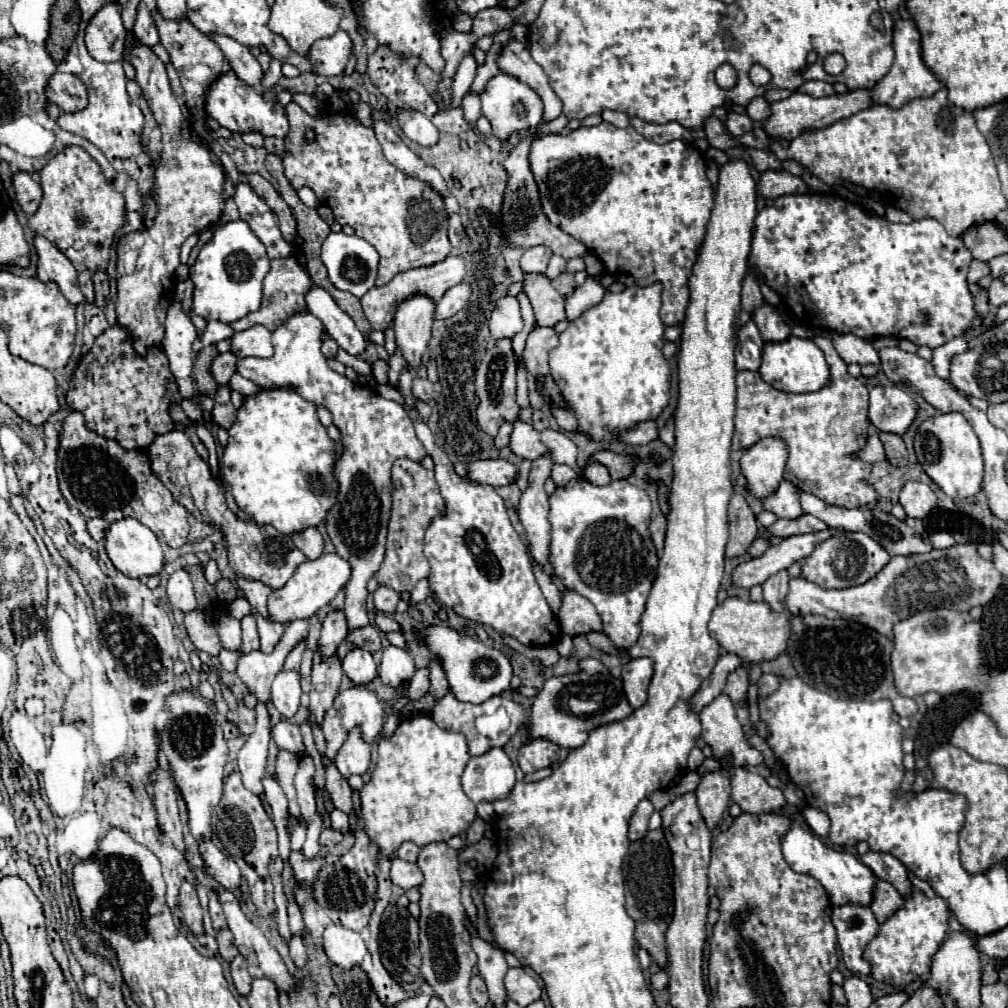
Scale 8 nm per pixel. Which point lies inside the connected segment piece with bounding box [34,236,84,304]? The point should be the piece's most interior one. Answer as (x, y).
(52, 264)

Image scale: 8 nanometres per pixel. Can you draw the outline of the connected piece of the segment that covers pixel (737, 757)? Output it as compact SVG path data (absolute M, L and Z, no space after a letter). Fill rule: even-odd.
M720 694L714 702L710 702L706 708L702 708L700 720L702 720L702 740L714 750L716 758L722 758L722 756L730 754L734 766L760 766L764 764L762 754L744 740L742 726L736 720L736 708L726 694Z

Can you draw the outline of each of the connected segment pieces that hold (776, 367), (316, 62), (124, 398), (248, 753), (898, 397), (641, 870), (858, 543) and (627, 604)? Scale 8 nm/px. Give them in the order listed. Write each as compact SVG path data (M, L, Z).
M790 336L782 342L766 342L762 350L762 366L758 372L766 384L778 390L796 392L796 394L820 390L822 386L828 384L828 378L830 378L830 370L822 350L812 340L796 338L796 336Z
M338 30L330 38L316 40L306 54L318 76L340 76L344 74L346 60L352 48L352 40L344 30Z
M112 326L96 338L94 346L76 366L72 382L66 394L68 408L82 412L92 432L116 440L126 450L148 448L152 438L156 440L174 430L168 406L182 398L168 368L166 354L160 348L150 348L142 358L134 352L128 332L120 326Z
M256 704L256 726L254 732L248 736L244 748L238 752L238 770L242 774L242 782L254 794L262 794L262 776L268 762L268 742L270 742L270 718L266 704Z
M876 386L870 390L870 422L880 432L904 434L916 416L918 404L898 386Z
M650 830L642 840L630 844L630 850L622 866L624 886L626 886L626 912L636 922L636 942L640 948L648 950L658 966L666 966L666 928L672 920L674 890L672 890L672 854L664 838L664 830Z
M840 532L818 544L808 558L800 560L800 566L802 576L822 588L850 588L868 582L888 564L888 560L888 552L874 538L862 532Z
M574 478L564 488L556 488L552 494L550 506L550 526L552 526L552 540L550 540L550 564L554 574L564 582L566 588L576 590L584 598L588 598L602 620L602 632L618 646L630 648L636 644L640 636L640 616L646 606L646 598L650 586L656 578L658 556L654 542L650 538L650 514L652 504L648 494L632 486L628 480L614 480L610 486L594 486L584 478Z

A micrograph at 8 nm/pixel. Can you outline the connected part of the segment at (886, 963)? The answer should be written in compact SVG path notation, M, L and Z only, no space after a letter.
M914 888L914 892L910 892L910 896L904 896L902 900L902 908L898 908L880 924L878 934L864 948L864 960L872 966L874 980L892 984L898 990L906 988L912 982L926 982L930 978L930 964L946 938L948 918L952 914L946 900L942 900L940 896L928 898L918 888Z

